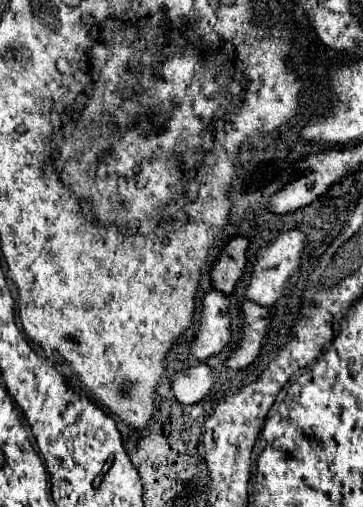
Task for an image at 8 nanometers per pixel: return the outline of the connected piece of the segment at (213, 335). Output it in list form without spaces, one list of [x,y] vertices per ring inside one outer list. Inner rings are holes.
[[[209,291],[203,297],[201,321],[197,333],[191,339],[191,353],[205,361],[211,355],[217,355],[229,345],[229,317],[227,317],[227,297],[219,291]]]

